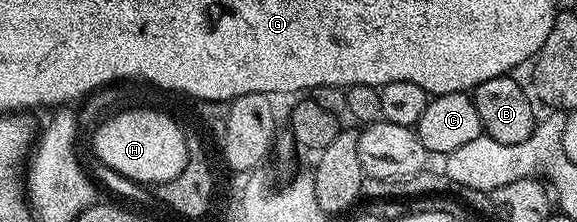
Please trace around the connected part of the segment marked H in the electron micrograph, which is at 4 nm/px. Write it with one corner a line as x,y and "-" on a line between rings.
130,112
130,116
117,116
110,120
110,124
96,129
92,140
94,158
138,184
144,185
147,180
166,180
188,162
178,128
174,128
170,120
162,120
162,116
150,116
150,112

